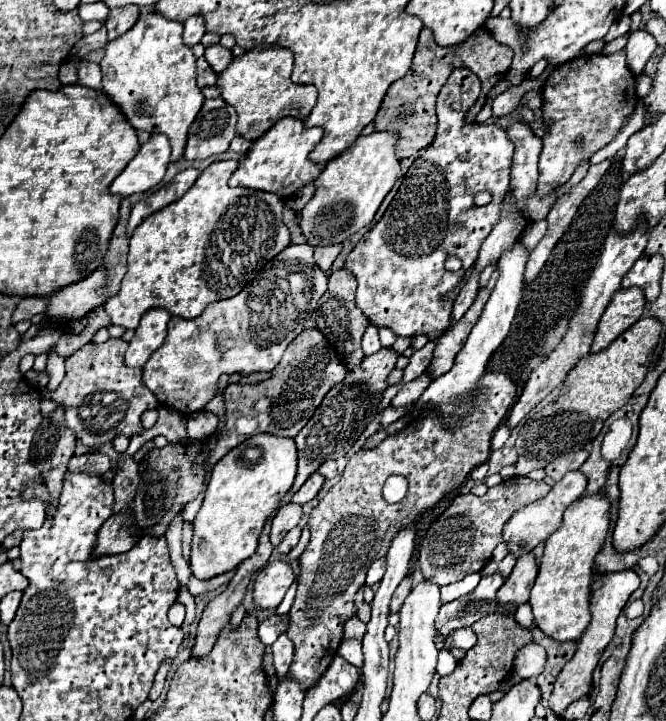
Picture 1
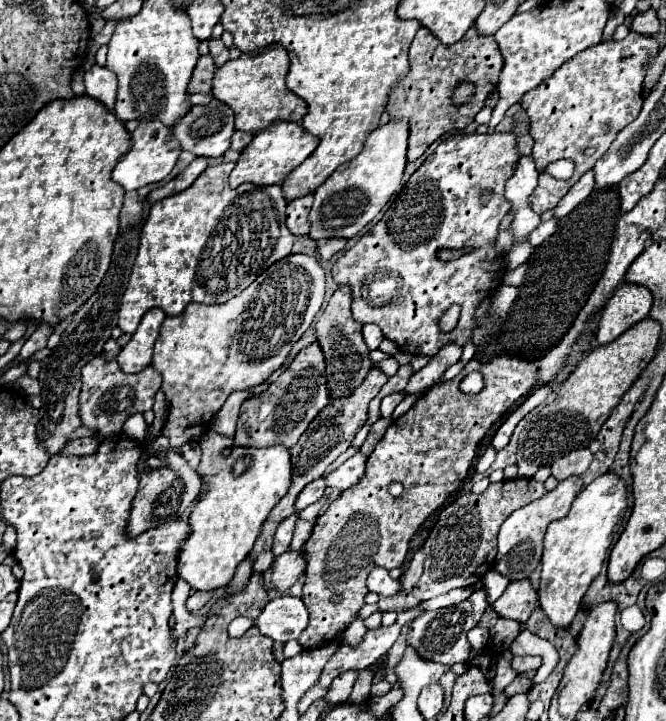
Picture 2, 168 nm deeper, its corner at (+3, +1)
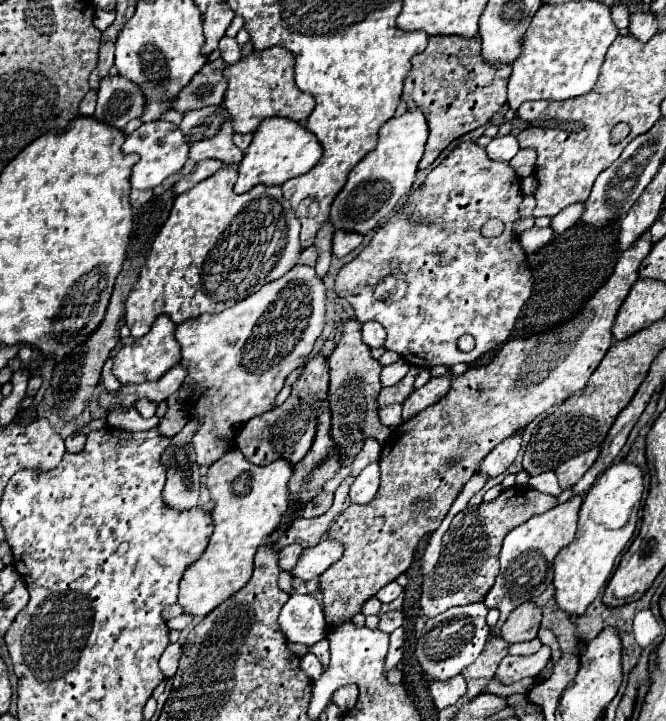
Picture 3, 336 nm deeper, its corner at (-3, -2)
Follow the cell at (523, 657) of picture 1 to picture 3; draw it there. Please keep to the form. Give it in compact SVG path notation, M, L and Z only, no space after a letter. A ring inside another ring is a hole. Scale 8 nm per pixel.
M542 645L540 651L530 655L530 657L508 655L498 665L494 679L500 681L502 685L510 685L510 683L520 681L524 677L536 677L546 667L546 663L550 661L550 655L552 655L552 651L546 645Z

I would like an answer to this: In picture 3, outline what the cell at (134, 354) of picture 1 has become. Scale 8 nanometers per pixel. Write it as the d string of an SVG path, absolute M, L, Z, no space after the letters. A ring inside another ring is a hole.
M160 315L150 333L136 339L132 345L124 345L118 355L114 357L114 365L112 365L112 373L114 377L122 383L122 385L128 385L128 383L146 383L146 381L158 381L168 369L172 369L174 365L180 363L180 345L174 337L174 329L176 325L172 323L172 319L168 315Z

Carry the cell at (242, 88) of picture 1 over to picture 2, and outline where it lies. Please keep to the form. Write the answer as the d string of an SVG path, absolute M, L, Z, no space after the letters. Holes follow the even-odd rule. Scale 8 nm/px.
M276 44L258 54L242 54L236 60L228 60L214 74L212 94L234 110L236 130L240 132L262 132L270 128L270 124L278 120L294 120L300 122L308 112L306 102L290 92L284 84L288 74L288 54L284 46Z

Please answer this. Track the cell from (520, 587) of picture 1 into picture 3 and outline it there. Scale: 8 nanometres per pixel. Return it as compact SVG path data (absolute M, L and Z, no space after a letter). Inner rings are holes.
M524 603L520 609L514 609L506 623L502 625L502 639L508 643L530 641L536 637L540 627L542 611L534 603Z

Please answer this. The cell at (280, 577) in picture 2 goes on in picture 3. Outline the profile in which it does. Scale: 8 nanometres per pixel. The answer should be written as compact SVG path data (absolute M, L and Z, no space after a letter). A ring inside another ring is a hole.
M322 539L316 547L302 551L300 561L296 563L296 569L292 571L292 575L302 581L310 581L314 577L320 577L342 555L344 555L344 545L340 545L340 541Z

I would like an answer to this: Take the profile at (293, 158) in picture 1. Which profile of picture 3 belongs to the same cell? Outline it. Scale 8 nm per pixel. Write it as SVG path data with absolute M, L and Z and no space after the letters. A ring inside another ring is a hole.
M266 119L254 133L252 143L244 151L244 159L238 165L238 183L234 193L246 193L256 185L282 185L284 181L308 173L318 159L322 157L322 149L318 139L300 123L292 119Z

